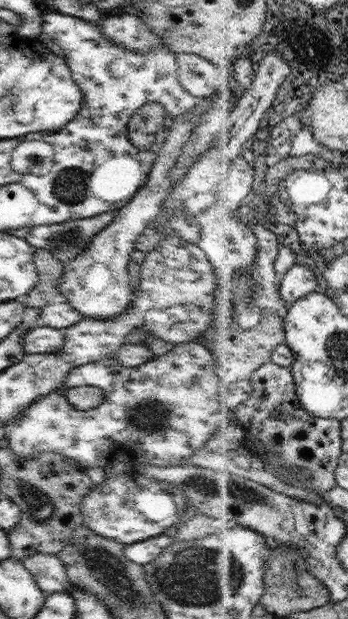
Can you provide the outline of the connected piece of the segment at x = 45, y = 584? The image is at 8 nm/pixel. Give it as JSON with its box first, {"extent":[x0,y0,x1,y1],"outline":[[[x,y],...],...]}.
{"extent":[20,554,73,595],"outline":[[[35,554],[23,558],[20,562],[46,595],[59,592],[69,593],[72,590],[73,585],[67,575],[67,568],[56,554]]]}

